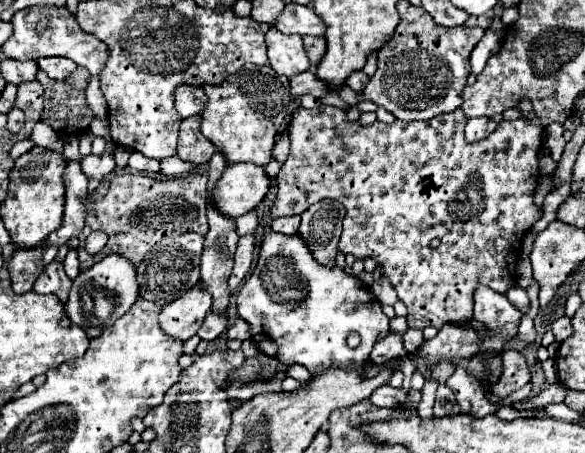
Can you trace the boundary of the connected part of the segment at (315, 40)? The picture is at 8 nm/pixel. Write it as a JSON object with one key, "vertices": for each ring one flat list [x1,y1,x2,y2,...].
{"vertices":[[304,37,304,49,308,53,310,65,318,67,322,57,326,55,326,39,324,37]]}

